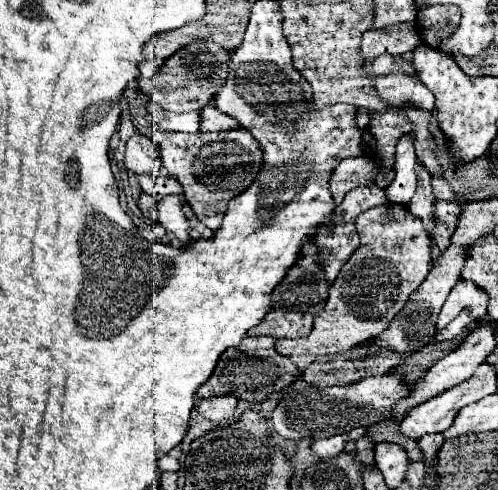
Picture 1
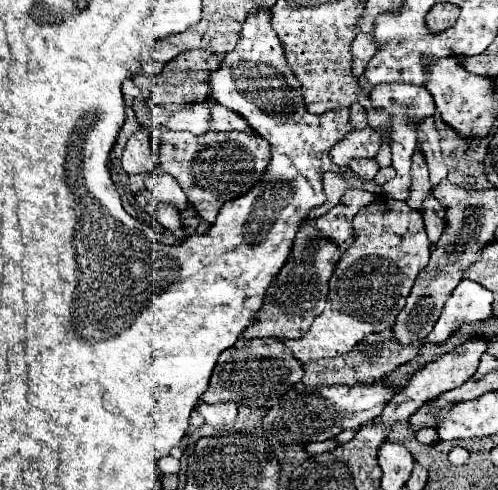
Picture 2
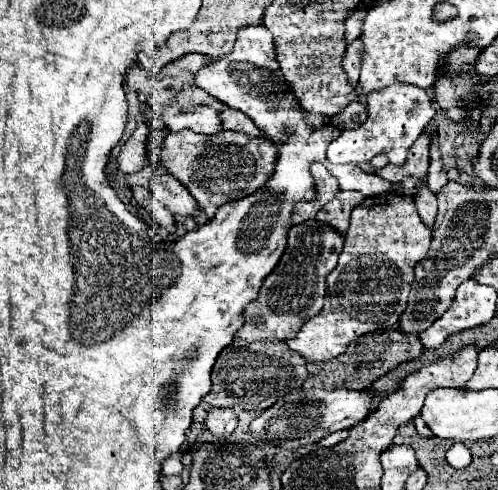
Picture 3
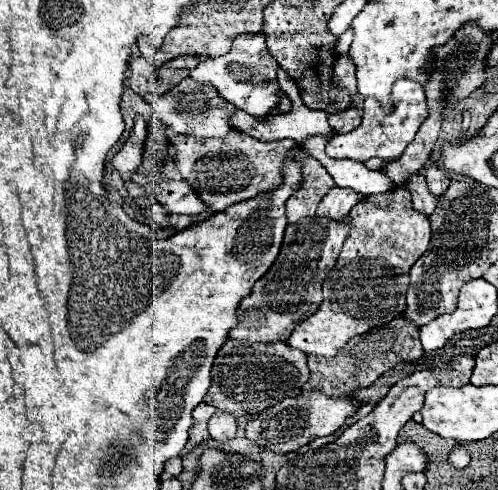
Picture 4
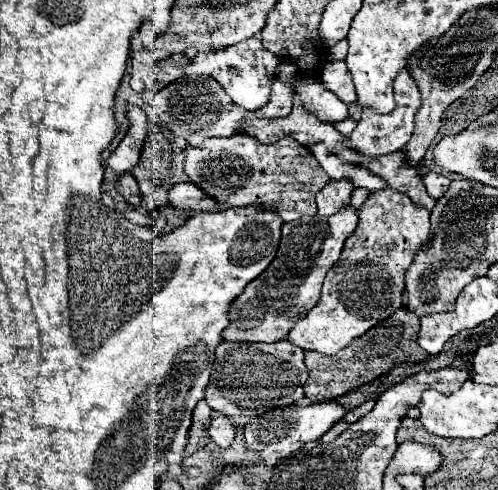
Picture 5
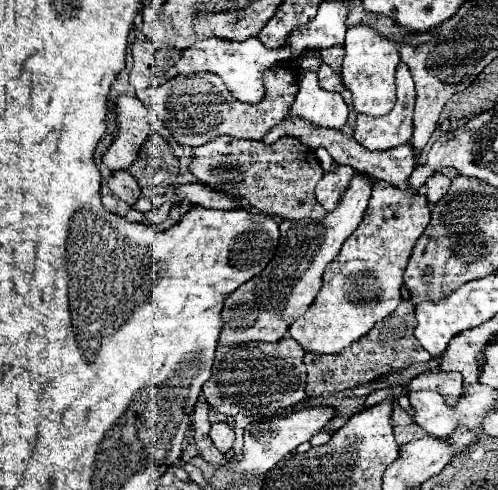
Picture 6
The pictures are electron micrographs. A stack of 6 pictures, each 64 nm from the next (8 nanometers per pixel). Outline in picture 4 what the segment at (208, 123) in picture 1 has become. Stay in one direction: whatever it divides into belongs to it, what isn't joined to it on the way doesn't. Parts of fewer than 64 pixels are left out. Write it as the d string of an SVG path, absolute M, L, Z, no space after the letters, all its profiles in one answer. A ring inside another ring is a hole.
M284 68L278 70L278 84L290 96L290 102L292 102L292 110L288 114L276 114L276 116L266 116L264 120L258 120L258 118L254 118L248 112L238 110L238 112L234 112L230 116L230 126L240 130L240 132L244 132L244 134L248 134L248 136L252 136L252 138L256 138L256 140L260 140L260 142L276 142L276 140L284 140L284 138L292 138L296 142L304 142L304 140L308 140L312 136L324 136L330 142L332 136L334 136L334 130L328 124L326 112L312 110L312 108L308 110L308 106L302 104L300 90L296 88L296 82L288 76L288 72L284 72Z

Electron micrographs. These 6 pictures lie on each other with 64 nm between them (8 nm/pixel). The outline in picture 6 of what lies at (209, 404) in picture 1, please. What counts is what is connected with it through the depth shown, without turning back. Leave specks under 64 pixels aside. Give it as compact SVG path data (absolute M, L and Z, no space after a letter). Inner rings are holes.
M214 422L210 428L210 440L220 452L228 452L234 444L234 430L224 422Z

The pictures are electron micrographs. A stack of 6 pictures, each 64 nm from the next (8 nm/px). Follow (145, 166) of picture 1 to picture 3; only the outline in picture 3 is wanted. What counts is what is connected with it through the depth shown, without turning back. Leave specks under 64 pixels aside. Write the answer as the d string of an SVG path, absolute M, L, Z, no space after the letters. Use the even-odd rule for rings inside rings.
M142 122L128 138L128 142L120 148L120 154L118 154L120 172L130 174L130 172L142 170L146 166L146 148L148 148L148 128Z

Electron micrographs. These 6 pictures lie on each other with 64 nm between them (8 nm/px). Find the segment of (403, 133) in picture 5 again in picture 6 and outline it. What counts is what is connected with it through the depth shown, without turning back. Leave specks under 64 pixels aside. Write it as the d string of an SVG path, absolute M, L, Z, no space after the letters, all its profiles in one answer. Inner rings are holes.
M404 62L398 64L396 68L396 90L398 90L398 102L394 106L394 110L386 116L380 118L372 118L366 114L358 114L356 116L356 128L354 128L354 140L358 144L362 144L368 150L388 150L394 146L400 146L404 142L408 142L412 138L412 116L414 116L414 80L410 74L410 68L406 68Z

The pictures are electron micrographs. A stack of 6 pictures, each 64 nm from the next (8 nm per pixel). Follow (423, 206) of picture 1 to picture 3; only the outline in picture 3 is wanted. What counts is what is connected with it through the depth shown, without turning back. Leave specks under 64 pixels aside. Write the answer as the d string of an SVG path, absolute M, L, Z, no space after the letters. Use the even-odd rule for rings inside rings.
M422 132L418 140L412 144L408 152L408 160L400 168L396 168L396 164L388 164L376 170L376 174L382 176L384 180L390 180L392 184L400 184L404 194L414 196L416 184L420 180L426 180L426 172L430 164L430 142L432 142L432 134Z

